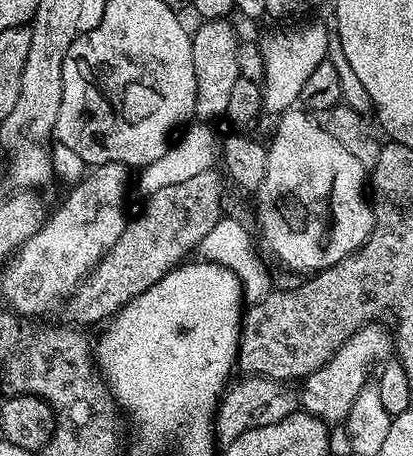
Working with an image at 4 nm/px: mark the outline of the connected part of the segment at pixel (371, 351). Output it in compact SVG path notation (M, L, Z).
M382 324L361 326L320 369L301 379L300 406L305 413L327 424L345 423L348 412L364 384L371 381L376 367L392 354L392 334Z

